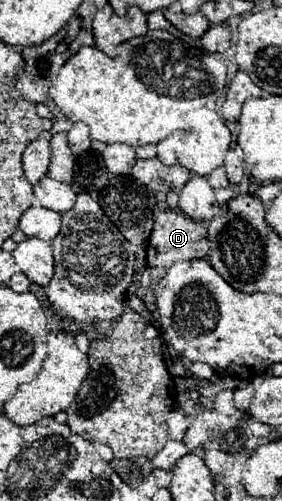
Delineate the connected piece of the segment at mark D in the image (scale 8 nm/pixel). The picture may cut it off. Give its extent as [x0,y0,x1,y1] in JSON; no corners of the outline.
[147,209,207,281]

